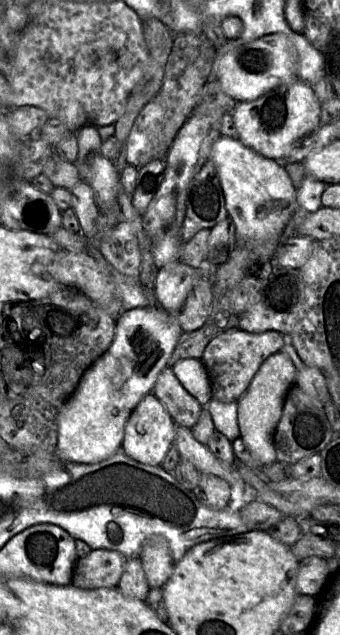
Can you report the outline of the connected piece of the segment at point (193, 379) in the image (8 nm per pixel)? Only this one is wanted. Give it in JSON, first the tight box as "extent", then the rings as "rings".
{"extent":[171,359,212,407],"rings":[[[182,359],[175,363],[171,369],[185,390],[203,407],[207,406],[212,398],[212,391],[208,372],[202,360]]]}

